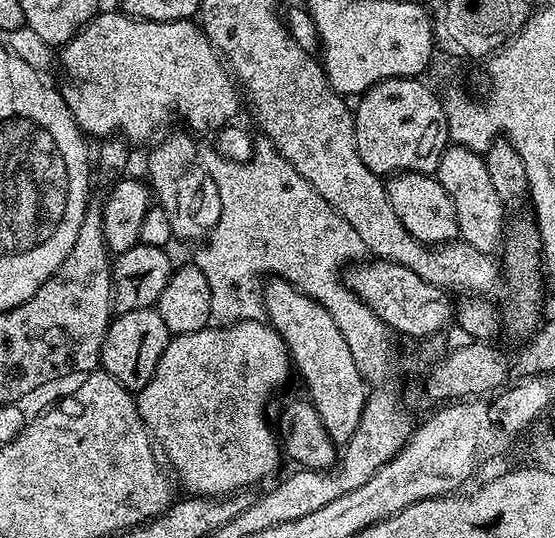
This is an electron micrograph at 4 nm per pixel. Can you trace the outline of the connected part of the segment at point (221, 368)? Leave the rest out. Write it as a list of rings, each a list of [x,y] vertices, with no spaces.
[[[239,320],[236,324],[208,326],[193,334],[172,336],[165,354],[161,354],[161,362],[157,362],[157,370],[153,370],[153,378],[137,393],[137,403],[139,417],[151,433],[152,441],[161,449],[165,460],[167,455],[170,471],[177,480],[179,475],[190,495],[218,498],[239,494],[278,470],[281,444],[272,425],[271,428],[267,425],[263,407],[292,372],[285,342],[263,320]]]

